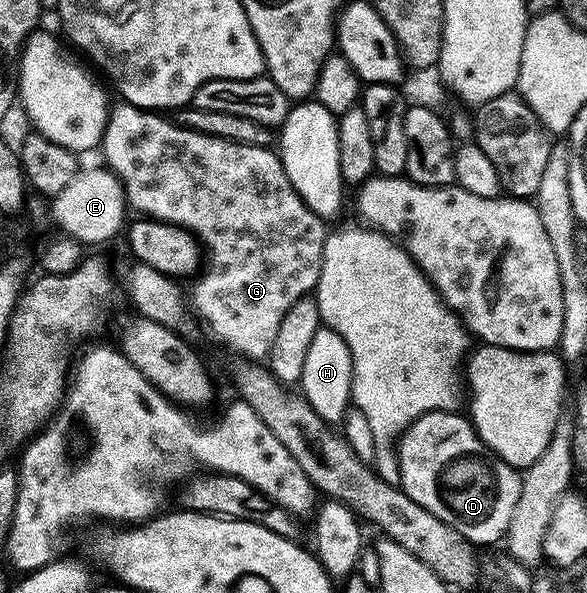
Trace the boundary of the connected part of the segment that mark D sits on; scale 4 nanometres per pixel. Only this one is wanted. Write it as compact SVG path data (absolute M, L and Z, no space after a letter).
M432 412L419 418L405 431L396 449L401 467L400 487L416 504L423 506L423 510L435 514L435 518L463 534L470 544L501 544L519 505L523 476L483 443L468 415L461 415L457 412Z

